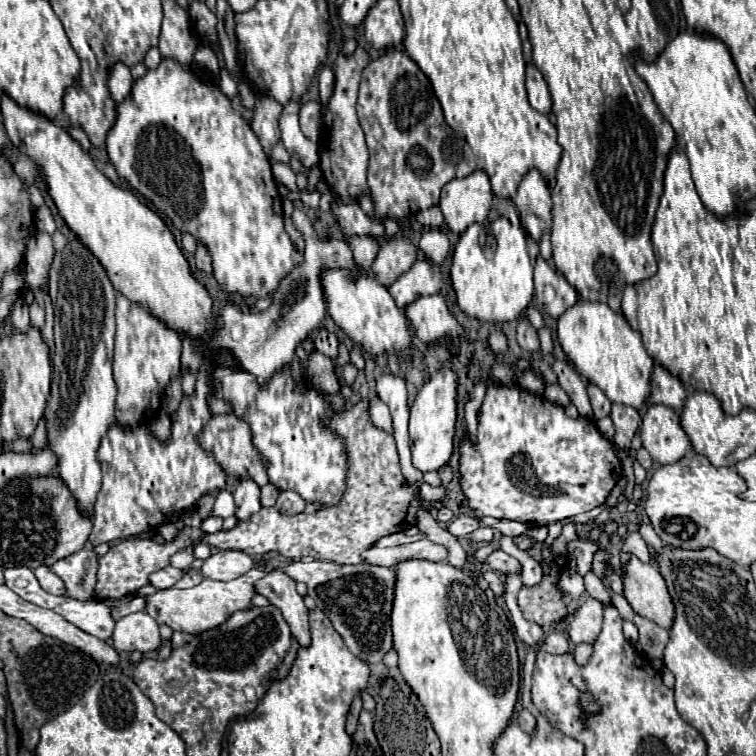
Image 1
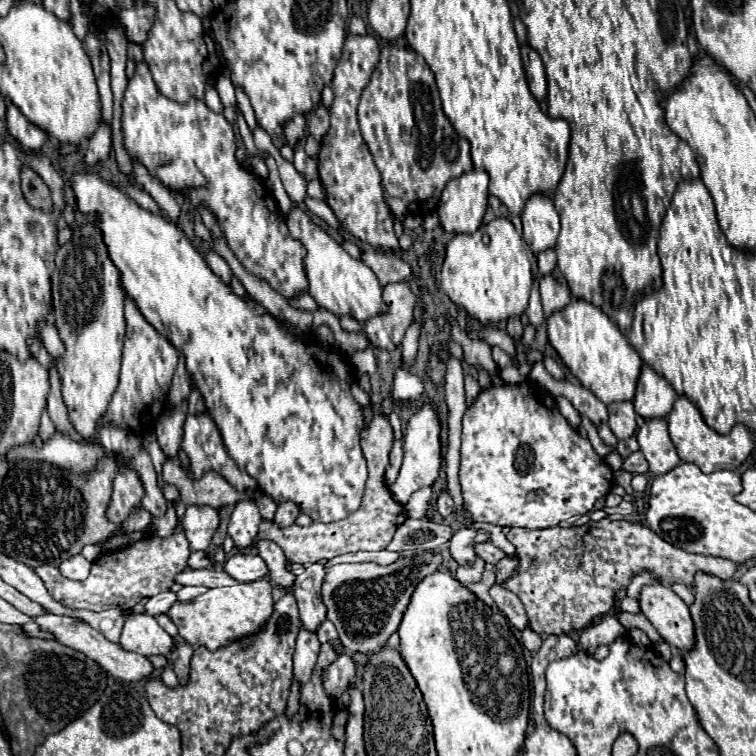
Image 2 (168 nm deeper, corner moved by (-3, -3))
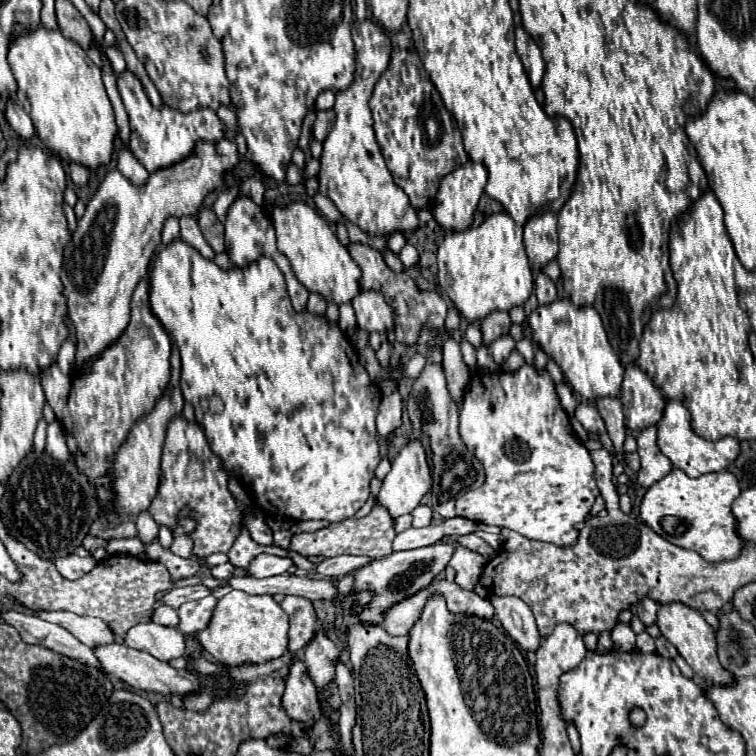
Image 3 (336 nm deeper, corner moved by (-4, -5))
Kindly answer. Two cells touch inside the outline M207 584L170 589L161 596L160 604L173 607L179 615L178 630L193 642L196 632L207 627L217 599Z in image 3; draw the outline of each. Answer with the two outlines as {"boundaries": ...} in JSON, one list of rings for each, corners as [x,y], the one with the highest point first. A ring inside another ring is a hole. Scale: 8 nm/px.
{"boundaries":[[[[207,584],[170,589],[161,596],[160,604],[179,609],[183,603],[195,601],[211,594],[211,588]]],[[[209,594],[201,599],[183,603],[183,605],[177,609],[180,620],[178,622],[178,630],[184,633],[187,641],[193,642],[195,633],[207,627],[217,601],[212,594]]]]}

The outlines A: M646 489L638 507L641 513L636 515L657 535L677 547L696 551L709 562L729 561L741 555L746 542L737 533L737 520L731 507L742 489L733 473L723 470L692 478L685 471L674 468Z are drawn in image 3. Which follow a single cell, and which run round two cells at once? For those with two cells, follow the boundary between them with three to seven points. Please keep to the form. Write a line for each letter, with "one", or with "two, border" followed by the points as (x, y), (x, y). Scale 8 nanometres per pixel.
A: one

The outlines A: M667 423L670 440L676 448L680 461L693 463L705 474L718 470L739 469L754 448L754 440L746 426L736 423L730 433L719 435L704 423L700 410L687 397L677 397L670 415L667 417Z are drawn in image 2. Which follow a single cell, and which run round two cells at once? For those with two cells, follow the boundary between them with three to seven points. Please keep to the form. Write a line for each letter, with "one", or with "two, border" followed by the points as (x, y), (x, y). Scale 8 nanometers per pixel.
A: one

